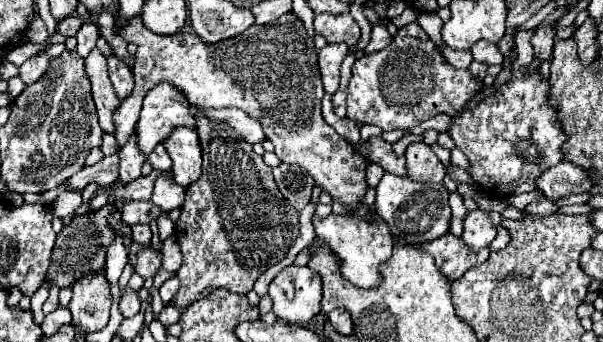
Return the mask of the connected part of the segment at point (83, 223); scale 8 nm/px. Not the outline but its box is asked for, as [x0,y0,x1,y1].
[48,206,114,288]

